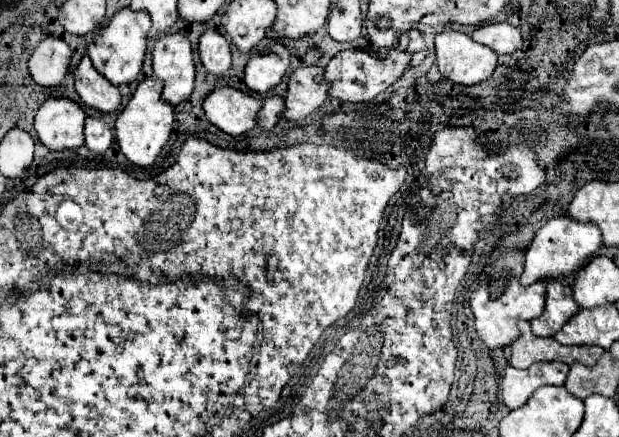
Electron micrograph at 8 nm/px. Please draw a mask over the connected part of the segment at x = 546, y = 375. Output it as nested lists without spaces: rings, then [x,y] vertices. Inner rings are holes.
[[[537,362],[527,370],[517,370],[513,366],[505,368],[501,382],[501,394],[507,408],[521,408],[529,396],[545,384],[563,386],[569,374],[569,366],[563,362]]]

